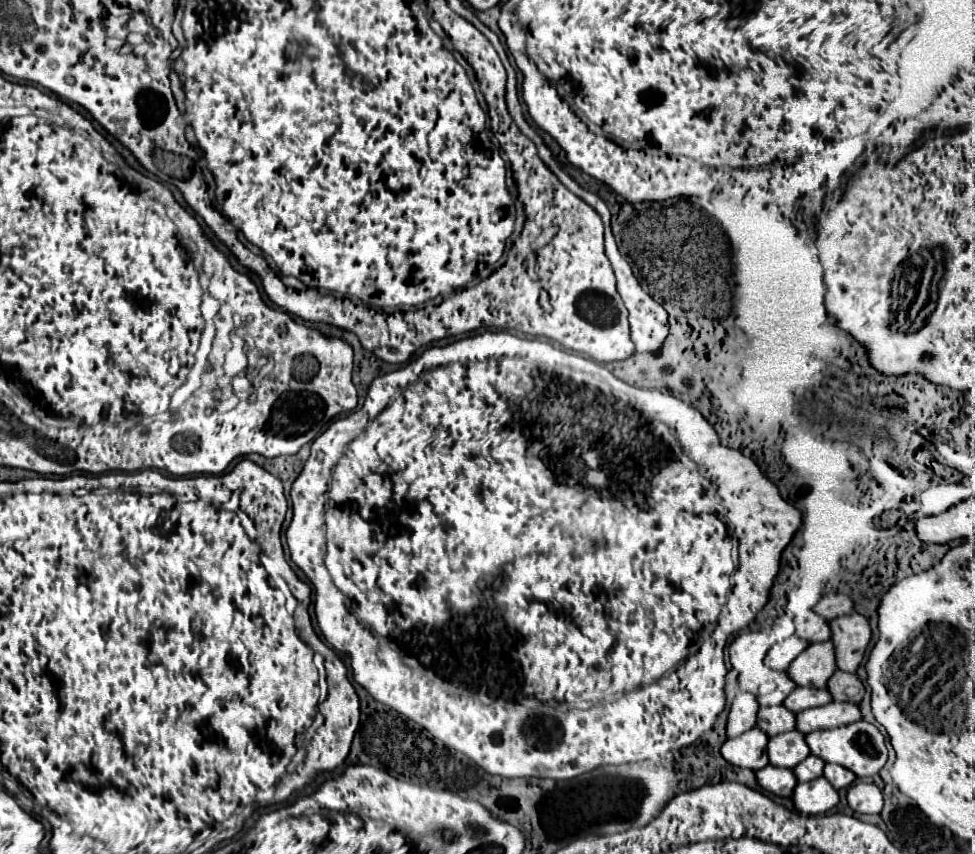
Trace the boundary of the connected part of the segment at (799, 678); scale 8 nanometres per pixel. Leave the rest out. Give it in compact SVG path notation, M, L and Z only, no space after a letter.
M833 642L809 644L787 668L787 676L797 686L805 688L825 688L827 680L837 670Z

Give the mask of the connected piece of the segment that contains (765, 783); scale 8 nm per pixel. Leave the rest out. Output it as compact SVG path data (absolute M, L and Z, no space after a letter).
M771 764L765 766L763 770L757 770L755 778L763 790L767 790L775 796L783 796L783 798L791 798L793 788L797 786L797 778L791 770L777 768Z

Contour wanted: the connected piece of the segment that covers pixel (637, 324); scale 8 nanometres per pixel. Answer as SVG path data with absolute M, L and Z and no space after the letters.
M597 196L597 198L589 198L587 200L595 212L601 216L603 224L605 224L605 252L607 252L607 258L611 260L611 268L615 272L615 280L617 280L617 292L621 296L621 300L625 302L627 310L629 310L629 330L631 330L631 340L637 348L637 352L657 352L665 340L665 336L669 334L669 322L667 322L667 312L663 310L663 306L659 302L655 302L639 284L639 280L633 276L631 272L631 266L625 262L625 258L619 254L617 250L617 244L615 244L615 238L611 234L611 214L609 214L609 208L605 206L605 202Z

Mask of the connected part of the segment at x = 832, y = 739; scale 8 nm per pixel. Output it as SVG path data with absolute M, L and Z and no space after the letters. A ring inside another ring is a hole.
M865 720L847 724L847 726L839 726L839 728L833 728L833 730L817 730L817 732L807 734L805 740L807 740L807 746L809 746L811 754L819 756L825 762L841 764L847 770L855 772L855 776L859 776L859 778L875 776L883 768L883 764L887 762L887 748L883 744L881 732Z

